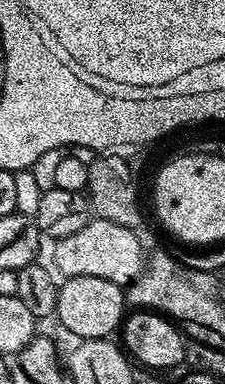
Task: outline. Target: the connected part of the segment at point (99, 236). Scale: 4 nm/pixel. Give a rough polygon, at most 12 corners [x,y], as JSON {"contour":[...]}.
{"contour":[[98,217],[54,240],[54,270],[126,288],[143,272],[132,228]]}

